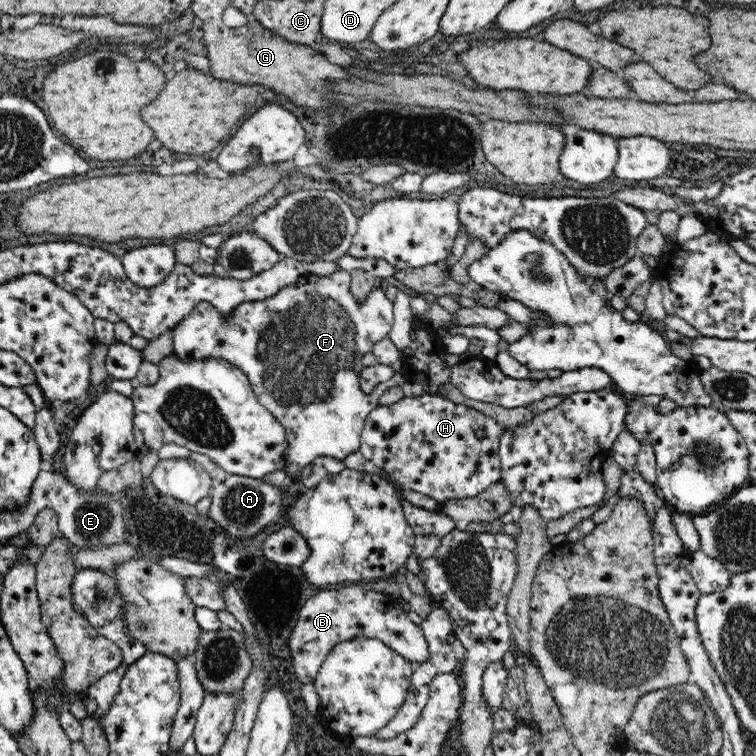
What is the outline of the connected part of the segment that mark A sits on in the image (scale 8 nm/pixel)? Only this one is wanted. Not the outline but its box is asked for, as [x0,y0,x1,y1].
[209,474,282,540]

